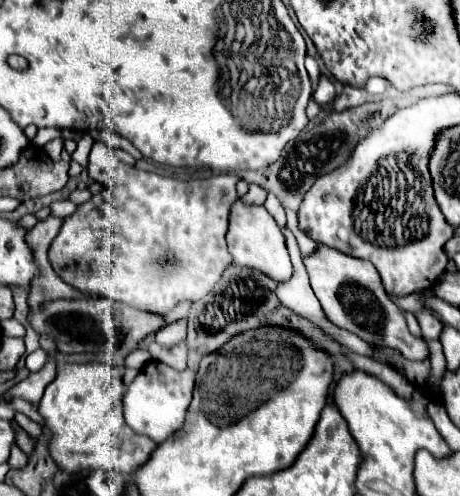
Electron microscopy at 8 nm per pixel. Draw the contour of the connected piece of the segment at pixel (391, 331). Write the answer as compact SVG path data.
M321 244L315 252L311 252L309 256L303 256L303 264L311 278L313 292L319 298L327 318L333 324L357 334L369 344L397 348L409 360L429 358L427 344L423 342L423 338L411 336L405 324L403 310L391 302L391 298L387 296L381 284L381 276L377 268L369 264L369 260L353 258L343 252L337 252L335 248Z

